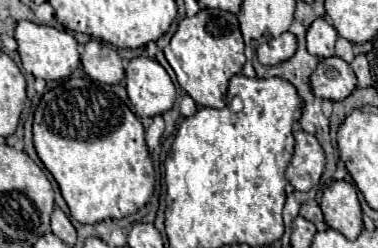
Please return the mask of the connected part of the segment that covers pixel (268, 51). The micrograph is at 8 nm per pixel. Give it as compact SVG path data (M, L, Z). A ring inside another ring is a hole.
M291 32L281 34L279 38L273 38L271 42L265 42L257 48L257 58L263 66L277 66L285 60L289 60L295 54L297 40Z

